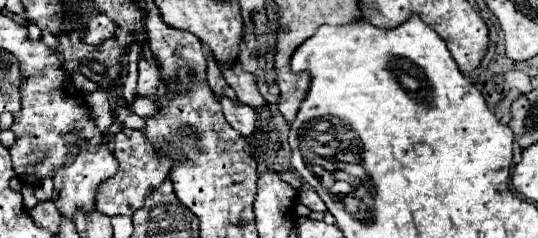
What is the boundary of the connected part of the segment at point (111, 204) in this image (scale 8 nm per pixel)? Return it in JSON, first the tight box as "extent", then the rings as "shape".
{"extent":[96,128,172,216],"shape":[[[122,128],[118,138],[114,138],[114,156],[120,162],[118,174],[100,186],[96,208],[106,216],[132,216],[138,208],[142,208],[144,198],[164,182],[168,168],[172,166],[164,160],[164,156],[156,156],[156,152],[152,152],[152,144],[148,144],[148,140],[132,128]]]}

